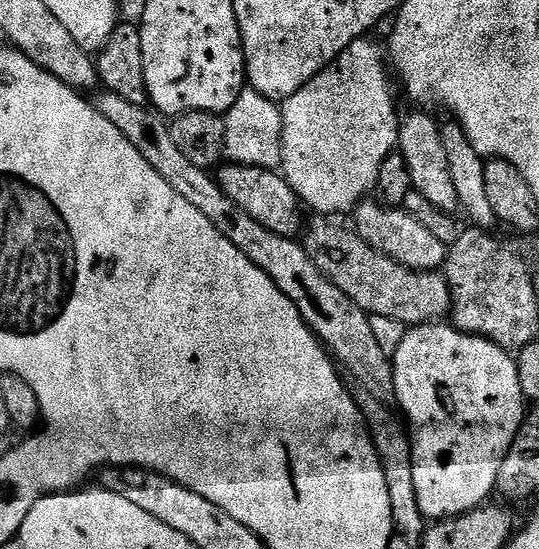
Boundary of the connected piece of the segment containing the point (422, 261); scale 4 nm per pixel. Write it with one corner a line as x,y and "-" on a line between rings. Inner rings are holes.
366,199
352,210
352,224
355,232
366,241
371,247
375,247
383,255
395,259
401,265
406,265
408,269
432,269
440,270
445,263
447,247
419,223
403,207
394,207
382,203
377,199
-
357,224
357,225
356,225

